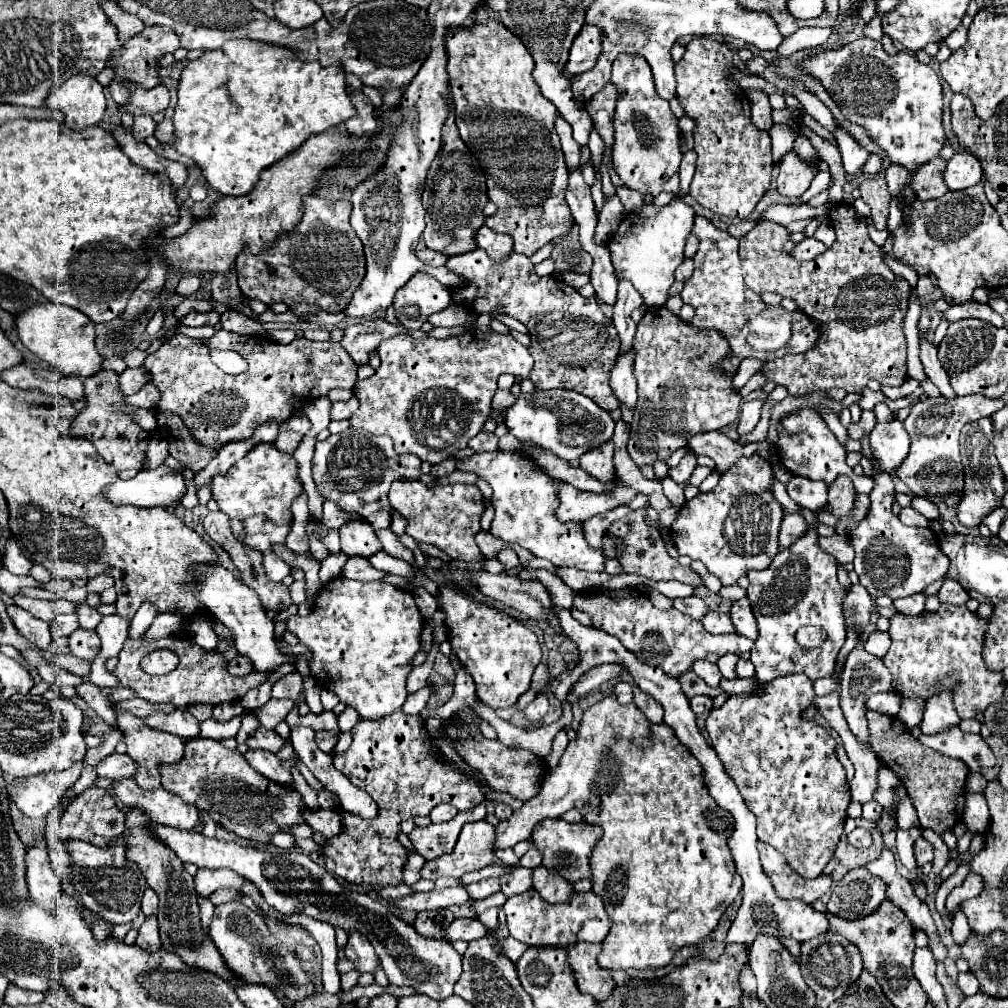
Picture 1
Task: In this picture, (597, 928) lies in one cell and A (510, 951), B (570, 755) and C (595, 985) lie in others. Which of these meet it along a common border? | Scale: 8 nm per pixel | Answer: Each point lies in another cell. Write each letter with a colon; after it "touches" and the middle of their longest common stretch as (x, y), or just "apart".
A: touches (520, 940)
B: touches (606, 913)
C: touches (578, 942)

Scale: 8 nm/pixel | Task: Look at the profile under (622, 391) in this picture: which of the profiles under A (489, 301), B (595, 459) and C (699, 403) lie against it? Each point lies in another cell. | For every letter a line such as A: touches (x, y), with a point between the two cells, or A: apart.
A: touches (609, 383)
B: apart
C: touches (635, 378)

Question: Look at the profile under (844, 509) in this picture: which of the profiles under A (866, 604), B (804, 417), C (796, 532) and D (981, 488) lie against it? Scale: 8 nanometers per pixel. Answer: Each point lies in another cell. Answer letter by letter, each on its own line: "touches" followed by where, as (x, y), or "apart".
A: apart
B: touches (849, 478)
C: apart
D: apart

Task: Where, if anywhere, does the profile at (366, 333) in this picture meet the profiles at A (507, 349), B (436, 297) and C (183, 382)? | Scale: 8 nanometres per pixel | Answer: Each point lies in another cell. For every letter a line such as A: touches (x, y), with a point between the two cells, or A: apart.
A: touches (398, 334)
B: touches (409, 329)
C: touches (348, 354)

